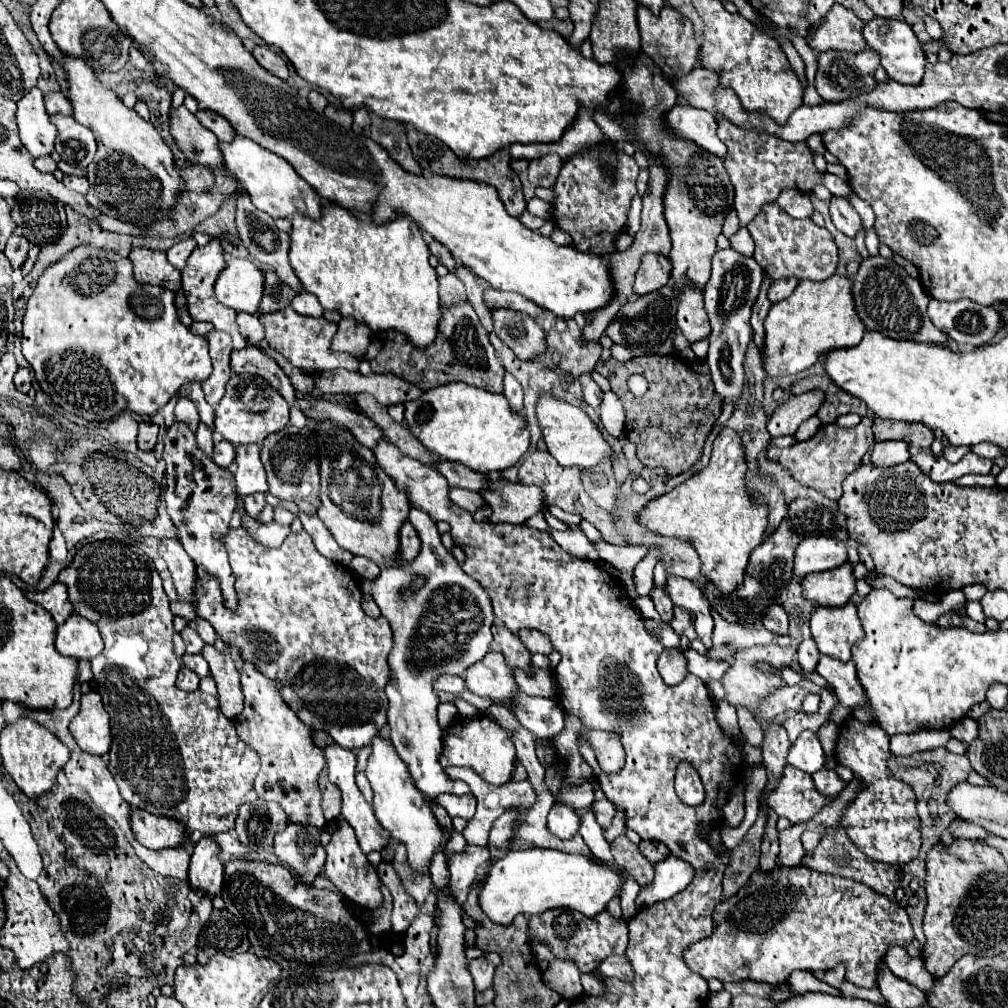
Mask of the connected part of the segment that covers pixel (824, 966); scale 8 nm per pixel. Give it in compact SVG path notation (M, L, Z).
M777 866L771 874L763 874L761 870L757 870L749 880L747 884L737 892L733 894L731 898L727 900L721 900L713 912L713 934L705 940L699 940L697 944L693 944L689 950L685 950L685 962L691 966L691 970L697 970L697 974L701 974L703 978L717 978L721 982L737 982L737 980L755 980L755 982L769 982L773 986L785 982L791 972L795 970L831 970L835 968L839 962L845 962L847 964L847 980L851 980L853 984L857 986L863 986L863 988L871 988L875 986L875 980L877 980L877 966L883 962L883 956L887 952L887 948L891 944L899 944L899 946L907 946L911 940L913 940L913 928L911 928L911 922L909 922L909 916L905 912L905 908L899 904L899 902L893 902L889 900L887 896L875 892L873 888L857 882L857 880L851 880L851 878L843 878L843 876L835 876L835 874L821 874L821 872L815 872L815 870L809 870L805 866L797 866L797 868L783 868L783 866Z

